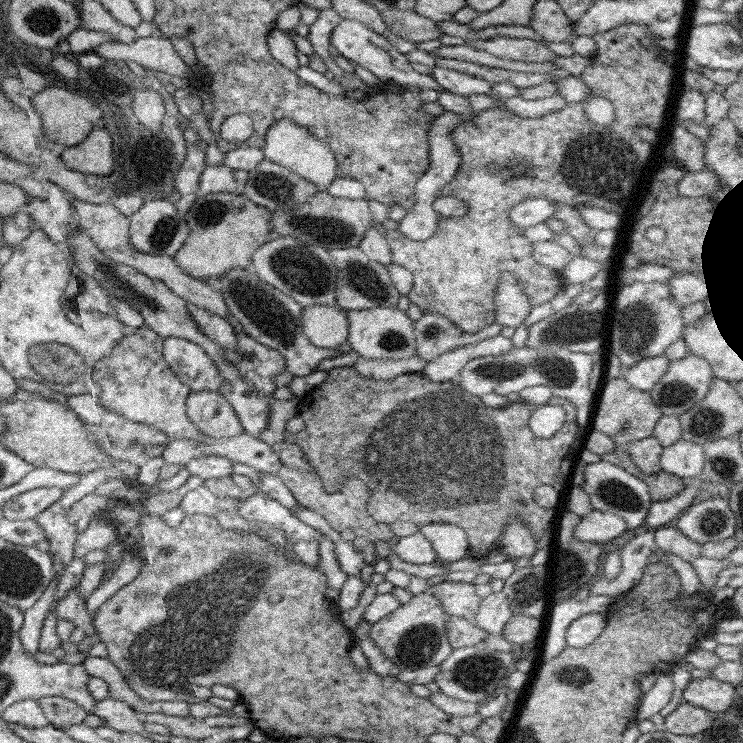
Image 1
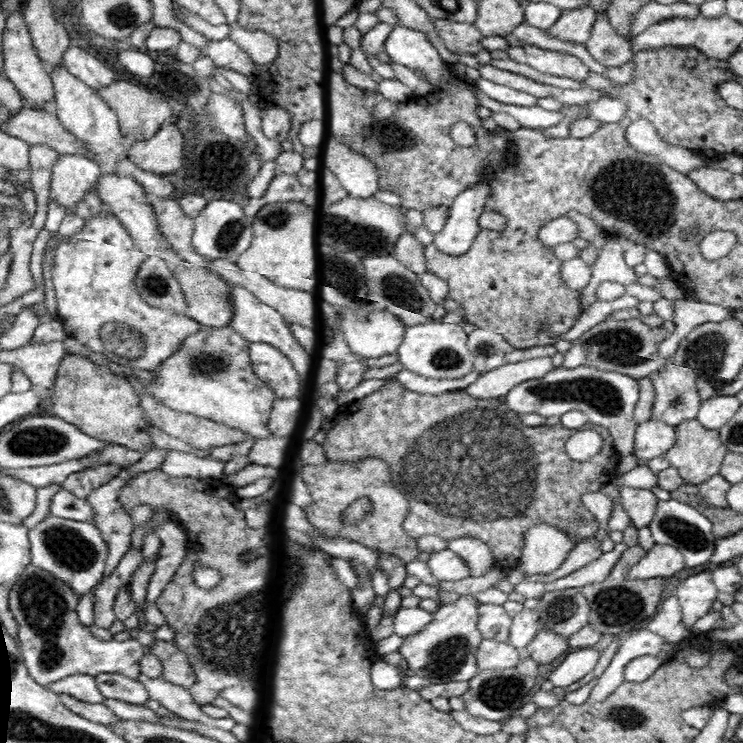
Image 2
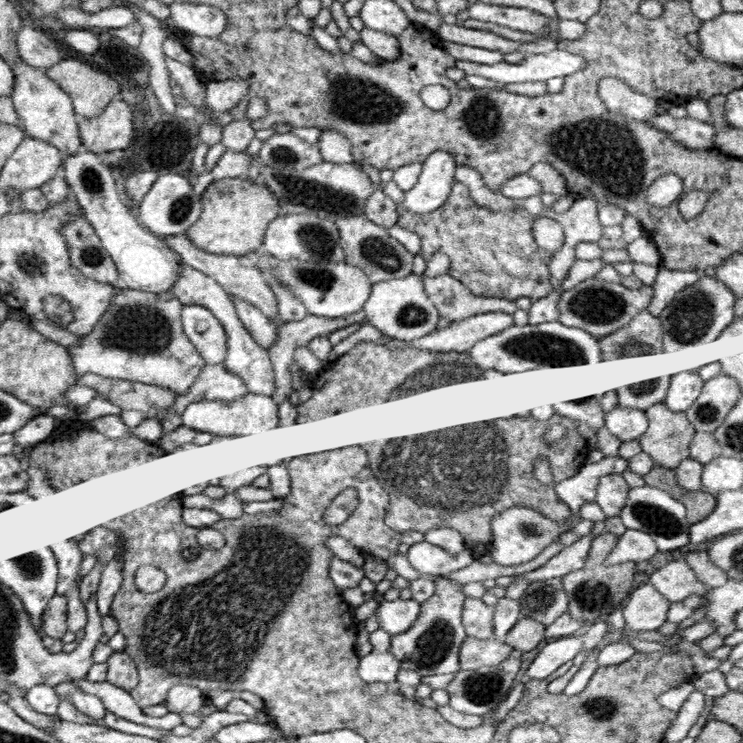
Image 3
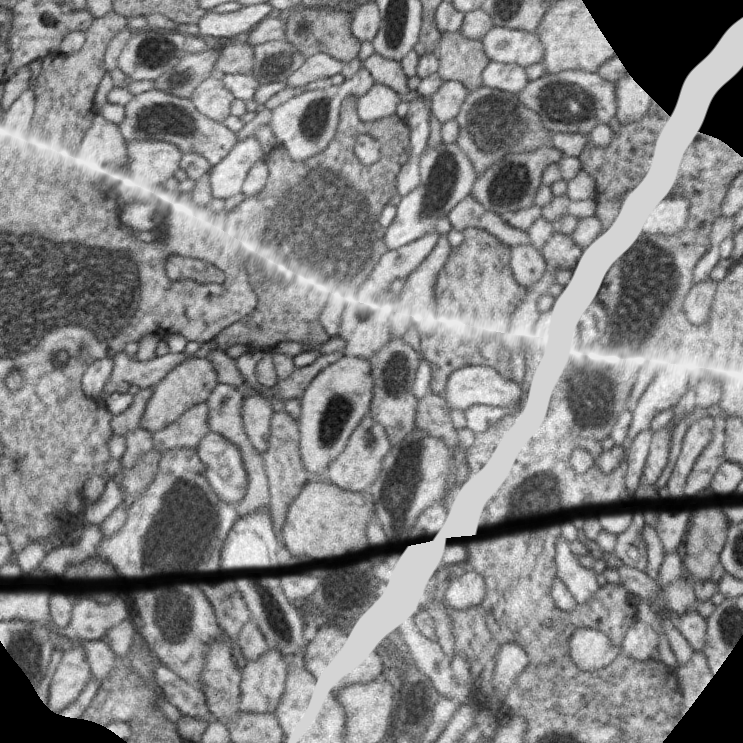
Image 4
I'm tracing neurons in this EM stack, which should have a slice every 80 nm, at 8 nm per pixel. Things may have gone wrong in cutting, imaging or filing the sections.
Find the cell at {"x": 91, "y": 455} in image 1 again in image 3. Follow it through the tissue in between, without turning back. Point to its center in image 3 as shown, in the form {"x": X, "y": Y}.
{"x": 21, "y": 361}

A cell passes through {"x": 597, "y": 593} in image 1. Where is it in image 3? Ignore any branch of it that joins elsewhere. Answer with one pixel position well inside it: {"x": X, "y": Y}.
{"x": 677, "y": 582}

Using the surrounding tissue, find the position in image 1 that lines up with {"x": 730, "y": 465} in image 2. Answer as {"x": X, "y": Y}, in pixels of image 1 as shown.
{"x": 665, "y": 425}

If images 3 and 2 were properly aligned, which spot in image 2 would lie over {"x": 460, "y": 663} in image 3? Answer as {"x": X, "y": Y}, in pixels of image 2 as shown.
{"x": 480, "y": 668}

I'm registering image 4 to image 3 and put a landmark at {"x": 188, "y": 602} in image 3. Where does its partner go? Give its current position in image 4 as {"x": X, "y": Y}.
{"x": 20, "y": 331}

